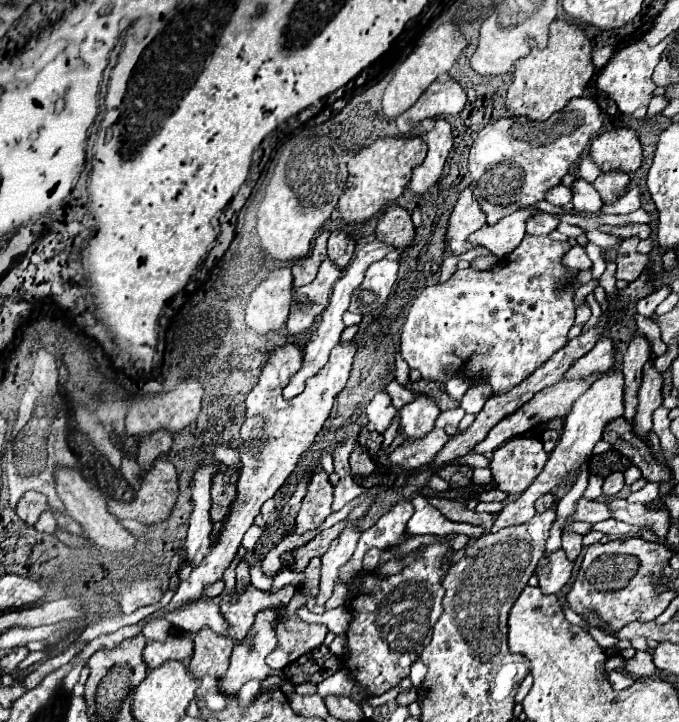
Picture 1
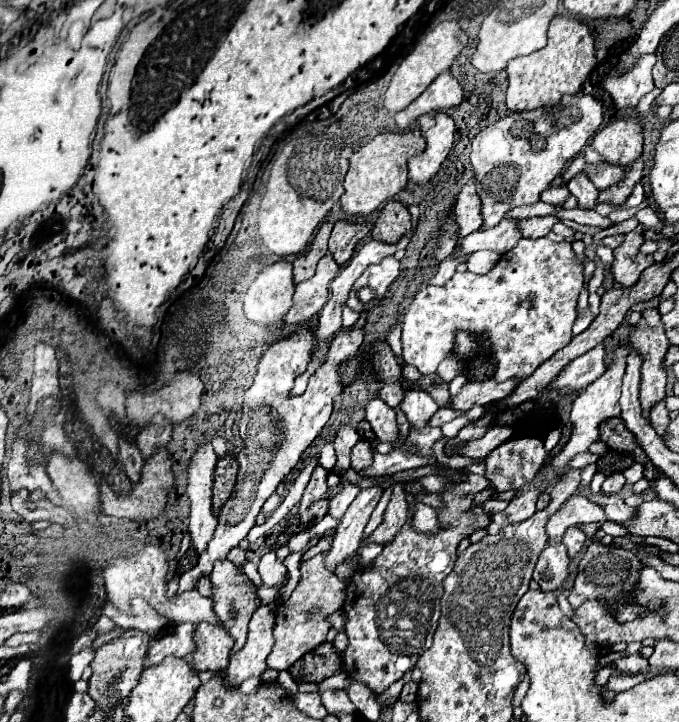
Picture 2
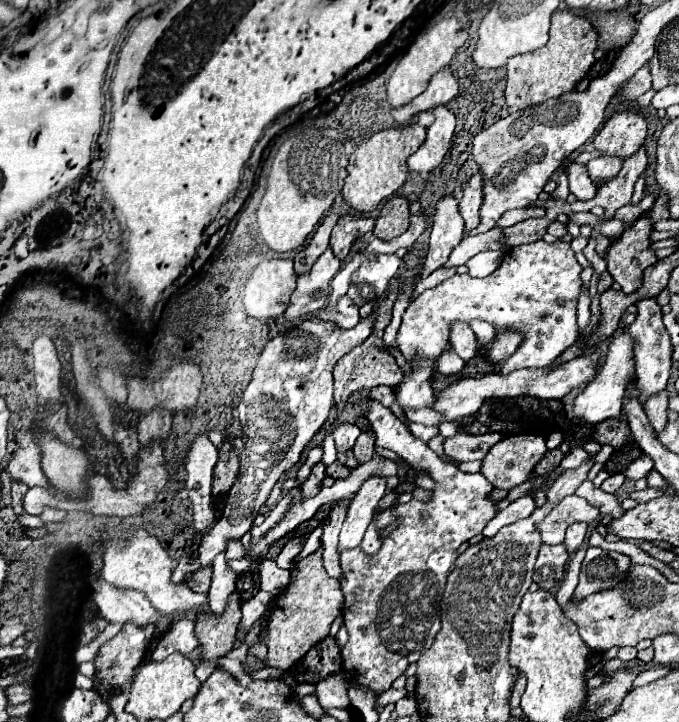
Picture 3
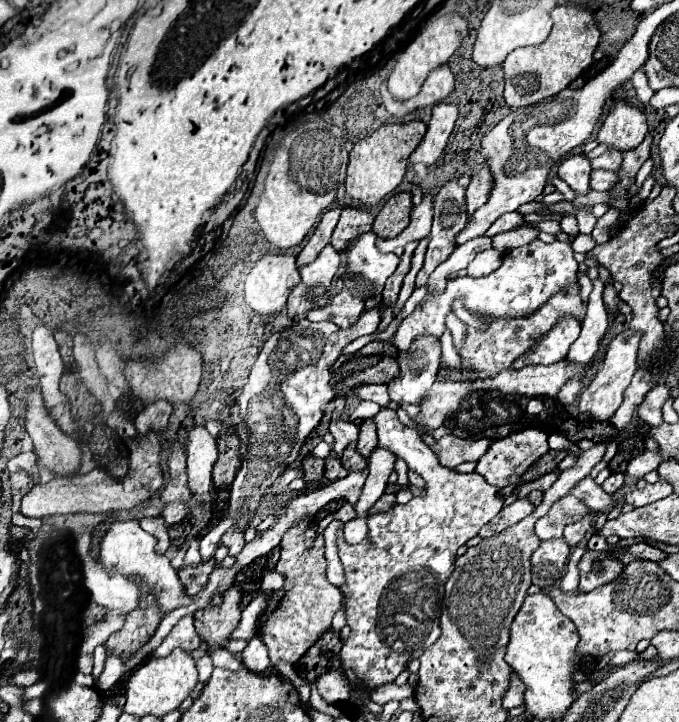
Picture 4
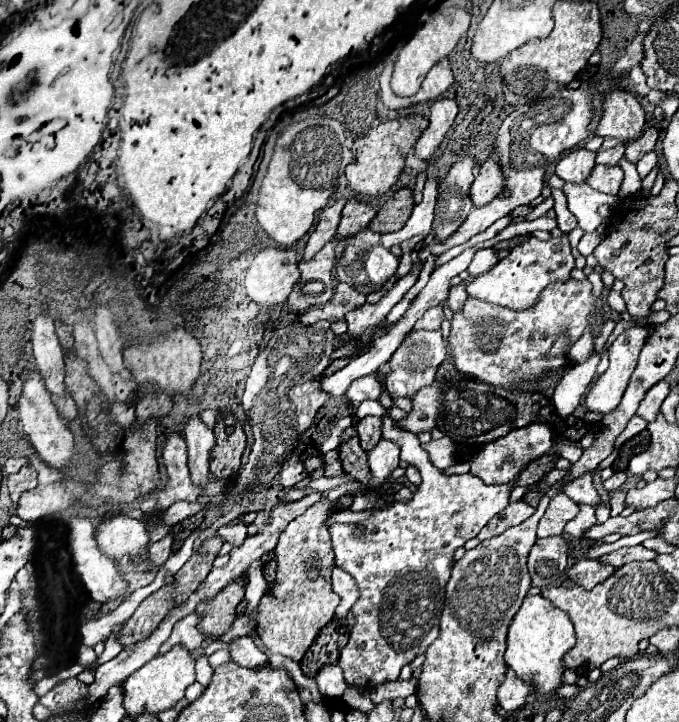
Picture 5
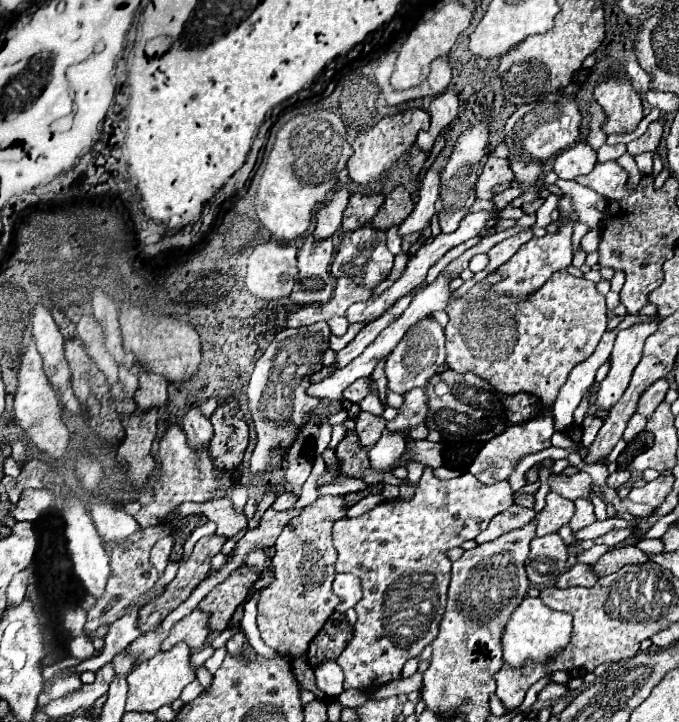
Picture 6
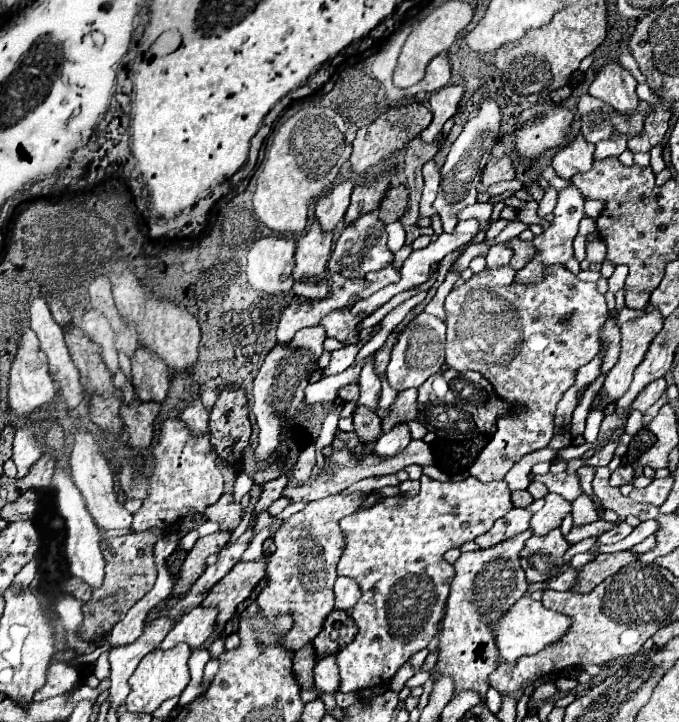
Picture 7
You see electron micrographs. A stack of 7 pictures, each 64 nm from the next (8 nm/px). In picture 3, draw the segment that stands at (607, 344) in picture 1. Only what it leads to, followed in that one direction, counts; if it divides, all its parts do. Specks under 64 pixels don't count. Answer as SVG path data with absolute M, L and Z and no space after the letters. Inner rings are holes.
M592 352L588 356L578 356L572 358L556 368L536 368L536 370L516 370L508 376L500 376L500 374L488 374L482 378L462 378L460 382L454 382L452 386L448 386L444 392L440 392L436 396L434 402L434 410L442 412L446 418L444 420L458 420L462 416L474 414L480 404L484 404L484 400L490 398L516 398L516 396L534 396L534 398L564 398L568 392L572 392L574 388L588 384L600 370L598 366L600 354Z

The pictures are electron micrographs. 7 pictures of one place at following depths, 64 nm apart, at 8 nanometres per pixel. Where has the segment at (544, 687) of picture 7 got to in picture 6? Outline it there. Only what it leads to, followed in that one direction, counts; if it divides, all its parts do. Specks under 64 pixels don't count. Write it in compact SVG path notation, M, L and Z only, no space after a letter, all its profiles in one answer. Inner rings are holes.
M548 684L540 694L538 700L542 702L552 702L552 700L560 700L562 696L566 696L570 692L570 688L566 684Z

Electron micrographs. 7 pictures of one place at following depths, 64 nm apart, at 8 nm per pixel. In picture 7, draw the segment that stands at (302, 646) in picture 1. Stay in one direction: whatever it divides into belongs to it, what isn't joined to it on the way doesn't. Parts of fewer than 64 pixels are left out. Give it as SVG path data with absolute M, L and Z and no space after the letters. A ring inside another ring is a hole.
M334 494L326 496L314 502L308 502L304 510L290 516L280 530L274 534L276 550L268 558L268 584L258 594L256 604L260 606L262 618L270 624L282 614L290 614L294 624L288 630L288 634L280 636L280 644L292 652L300 650L302 646L310 644L314 636L320 632L322 622L326 616L334 610L334 580L336 580L336 562L340 560L342 548L344 548L344 536L340 532L338 522L356 512L362 504L362 500L368 494Z

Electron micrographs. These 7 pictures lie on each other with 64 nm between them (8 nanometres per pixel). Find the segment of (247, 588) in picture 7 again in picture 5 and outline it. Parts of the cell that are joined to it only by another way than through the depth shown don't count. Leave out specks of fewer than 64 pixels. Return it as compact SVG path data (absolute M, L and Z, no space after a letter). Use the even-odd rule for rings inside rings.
M238 578L232 584L228 584L216 598L198 604L196 614L200 616L198 628L202 634L218 640L230 630L230 626L236 620L236 606L244 598L244 586L246 578Z

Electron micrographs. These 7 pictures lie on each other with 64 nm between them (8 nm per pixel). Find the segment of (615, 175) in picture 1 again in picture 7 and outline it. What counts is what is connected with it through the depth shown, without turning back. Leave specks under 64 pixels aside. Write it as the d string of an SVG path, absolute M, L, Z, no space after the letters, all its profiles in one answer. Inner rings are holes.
M604 140L604 142L598 142L598 144L596 144L594 156L596 156L598 160L616 158L616 156L620 156L624 150L626 150L626 140Z

